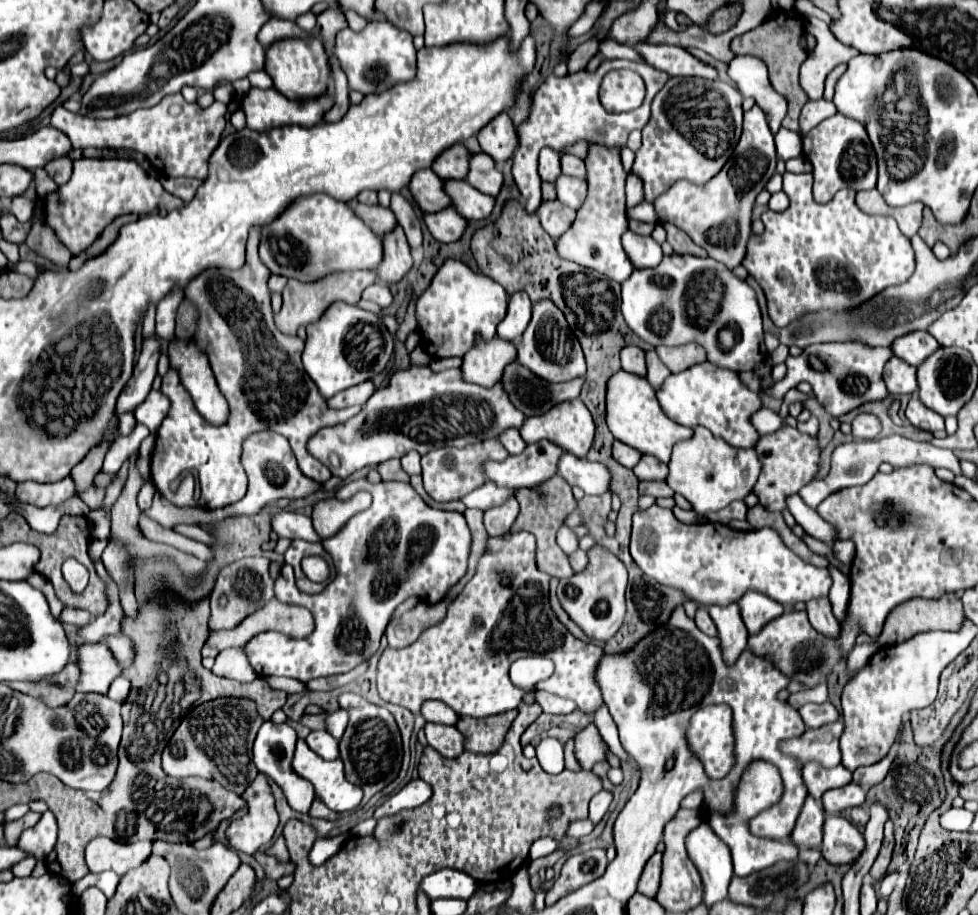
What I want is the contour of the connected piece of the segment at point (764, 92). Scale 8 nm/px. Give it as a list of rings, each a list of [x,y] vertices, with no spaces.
[[[736,55],[730,61],[728,75],[744,97],[754,97],[758,107],[762,107],[764,113],[768,113],[770,129],[776,133],[788,111],[788,103],[770,85],[764,61],[750,55]]]

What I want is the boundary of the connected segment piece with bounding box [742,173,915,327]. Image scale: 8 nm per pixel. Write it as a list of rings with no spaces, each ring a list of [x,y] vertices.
[[[784,173],[782,191],[790,197],[790,207],[780,213],[766,211],[762,215],[764,233],[750,235],[748,253],[742,263],[762,287],[766,295],[768,315],[776,327],[788,325],[810,309],[838,311],[842,307],[856,307],[888,285],[904,283],[913,274],[915,254],[910,239],[902,235],[892,217],[876,217],[860,211],[854,201],[854,189],[842,189],[832,197],[832,201],[820,205],[812,197],[812,173]]]

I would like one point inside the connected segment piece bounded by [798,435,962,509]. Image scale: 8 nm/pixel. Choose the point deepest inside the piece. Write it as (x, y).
(854, 463)

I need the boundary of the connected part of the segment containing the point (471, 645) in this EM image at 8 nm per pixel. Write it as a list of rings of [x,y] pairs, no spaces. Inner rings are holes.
[[[518,531],[508,539],[490,539],[488,553],[480,559],[476,575],[448,607],[446,619],[426,629],[410,647],[388,647],[384,651],[378,663],[380,697],[410,709],[414,715],[420,713],[420,705],[426,699],[440,699],[458,715],[496,715],[516,709],[522,701],[522,691],[508,677],[512,661],[526,655],[546,655],[556,665],[554,689],[550,683],[538,685],[538,689],[572,699],[584,713],[596,713],[604,701],[594,681],[594,671],[604,651],[594,643],[576,639],[556,619],[548,603],[548,583],[550,575],[536,567],[532,533]]]

